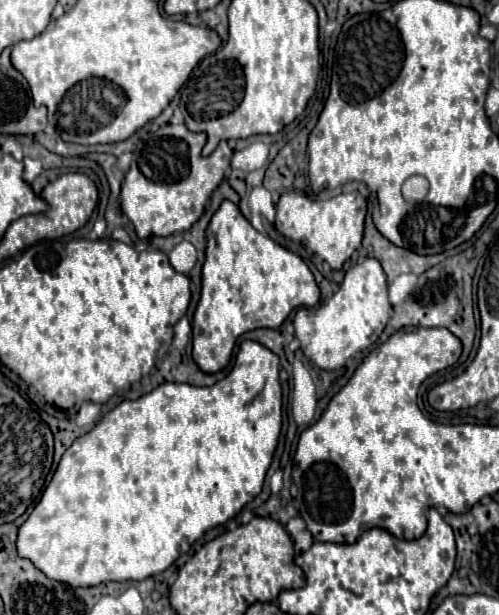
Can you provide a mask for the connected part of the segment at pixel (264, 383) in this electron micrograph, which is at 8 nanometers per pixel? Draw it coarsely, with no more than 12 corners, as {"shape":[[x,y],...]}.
{"shape":[[279,357],[161,383],[63,453],[17,553],[143,581],[261,493]]}

